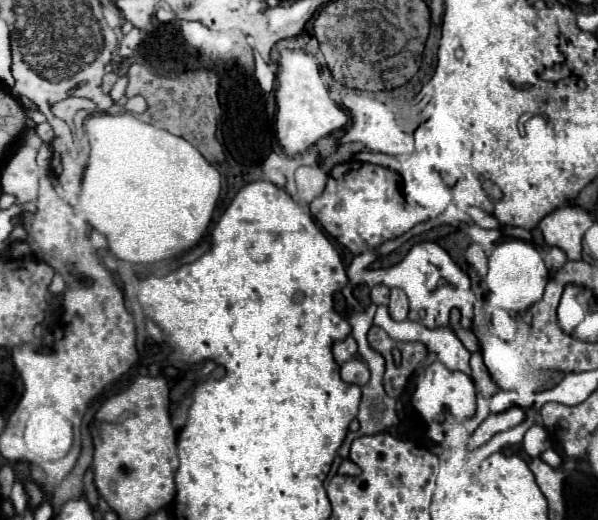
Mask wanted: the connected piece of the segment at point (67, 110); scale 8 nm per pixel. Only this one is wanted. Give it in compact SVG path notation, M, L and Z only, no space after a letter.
M70 97L70 99L64 99L56 105L52 105L52 113L56 117L60 117L62 121L66 121L68 125L72 125L72 117L76 111L80 109L88 109L88 111L94 111L94 103L90 99L80 99L80 97Z

